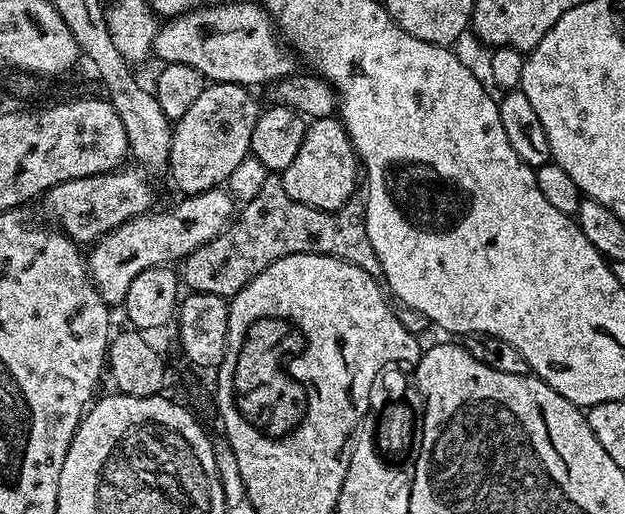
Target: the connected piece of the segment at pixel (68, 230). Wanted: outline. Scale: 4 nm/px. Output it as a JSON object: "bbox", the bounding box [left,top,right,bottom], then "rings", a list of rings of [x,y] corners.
{"bbox":[40,169,154,244],"rings":[[[126,169],[109,170],[56,184],[40,198],[47,216],[51,218],[47,219],[57,224],[73,242],[93,244],[120,224],[141,214],[151,213],[154,190],[150,187],[150,178],[141,169]]]}

